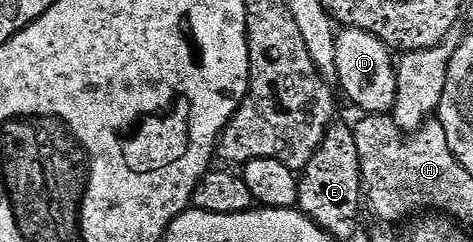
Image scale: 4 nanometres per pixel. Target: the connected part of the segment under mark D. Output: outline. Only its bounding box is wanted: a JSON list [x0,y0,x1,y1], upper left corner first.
[336,27,398,114]

